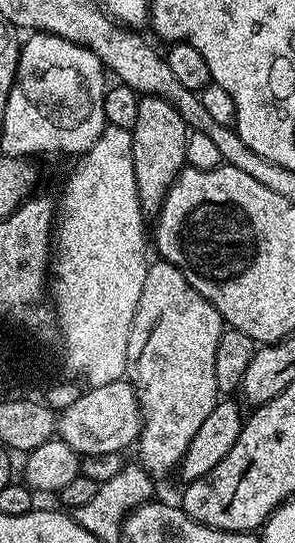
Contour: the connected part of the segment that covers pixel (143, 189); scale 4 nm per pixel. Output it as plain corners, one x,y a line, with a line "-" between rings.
145,96
138,104
138,115
133,131
131,156
135,160
135,188
139,194
142,211
160,210
174,179
185,166
185,145
189,130
183,116
167,100

